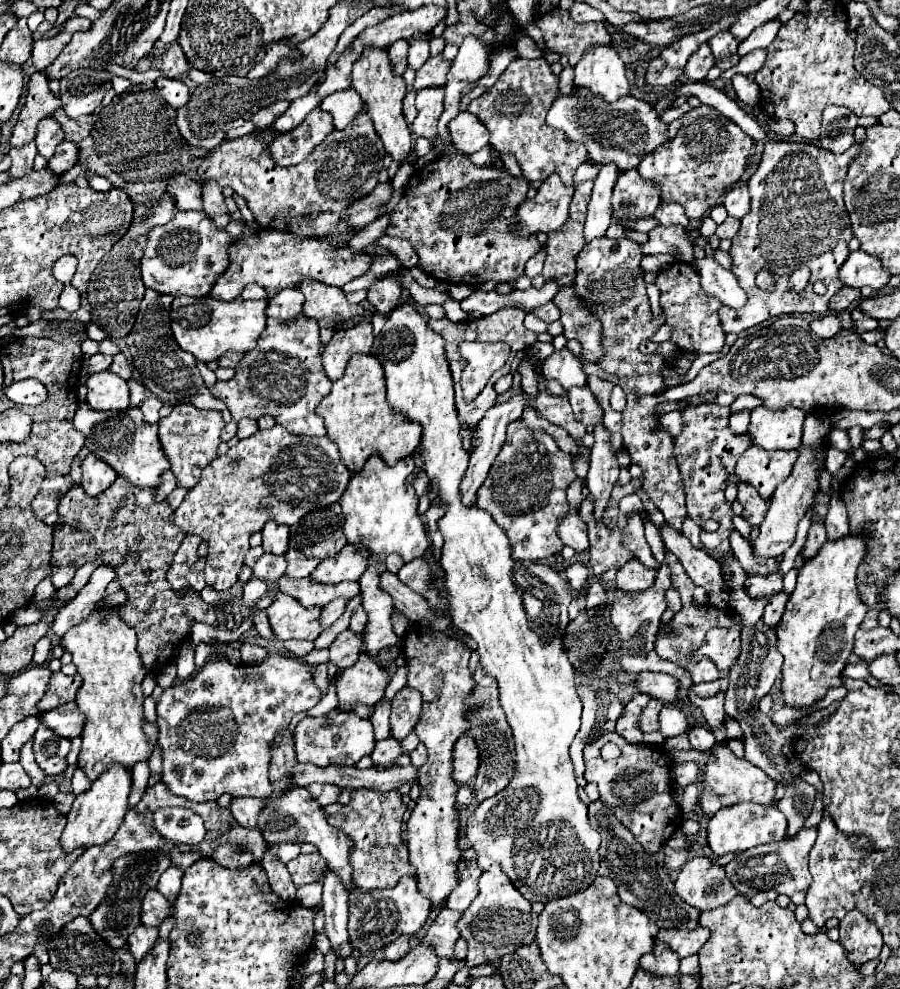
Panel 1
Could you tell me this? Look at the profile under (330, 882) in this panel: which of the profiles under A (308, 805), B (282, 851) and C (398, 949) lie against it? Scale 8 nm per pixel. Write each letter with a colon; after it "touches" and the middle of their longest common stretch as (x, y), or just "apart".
A: touches (341, 878)
B: apart
C: apart

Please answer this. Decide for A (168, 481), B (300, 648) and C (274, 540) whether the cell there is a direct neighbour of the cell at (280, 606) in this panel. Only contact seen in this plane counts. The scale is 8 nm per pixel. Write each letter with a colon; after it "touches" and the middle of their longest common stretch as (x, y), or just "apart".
A: apart
B: touches (297, 639)
C: apart

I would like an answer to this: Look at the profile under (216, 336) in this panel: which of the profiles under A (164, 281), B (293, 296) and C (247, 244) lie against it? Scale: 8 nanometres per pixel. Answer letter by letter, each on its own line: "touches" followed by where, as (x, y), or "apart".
A: touches (191, 296)
B: touches (266, 308)
C: touches (224, 300)

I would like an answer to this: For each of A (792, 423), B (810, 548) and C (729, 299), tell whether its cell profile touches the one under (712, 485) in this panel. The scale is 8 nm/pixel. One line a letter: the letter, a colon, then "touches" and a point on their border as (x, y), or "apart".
A: touches (749, 439)
B: apart
C: apart

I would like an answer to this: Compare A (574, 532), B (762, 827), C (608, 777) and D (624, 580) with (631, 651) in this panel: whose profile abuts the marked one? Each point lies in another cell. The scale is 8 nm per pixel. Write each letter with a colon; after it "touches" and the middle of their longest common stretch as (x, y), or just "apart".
A: apart
B: apart
C: apart
D: touches (638, 591)

